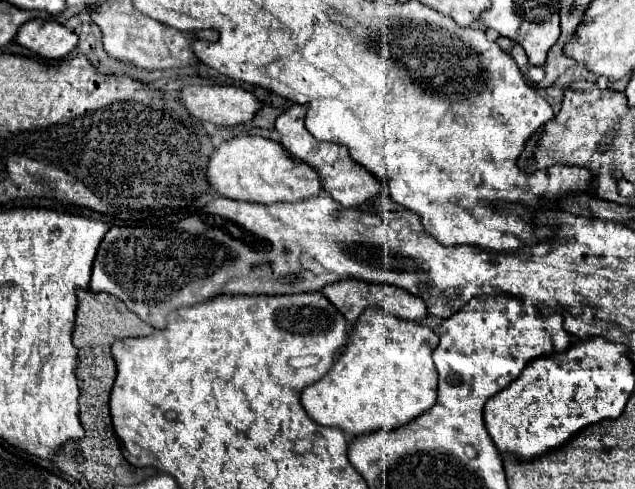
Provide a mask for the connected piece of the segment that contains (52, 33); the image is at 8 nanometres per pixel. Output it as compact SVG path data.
M30 20L22 24L16 42L28 48L40 60L64 60L78 44L78 36L56 20Z

